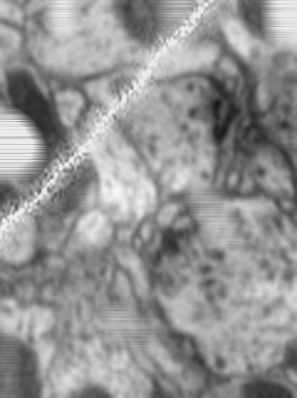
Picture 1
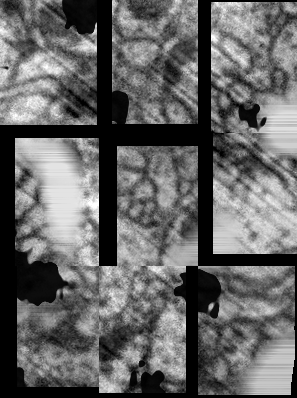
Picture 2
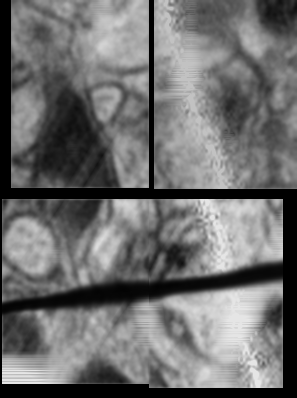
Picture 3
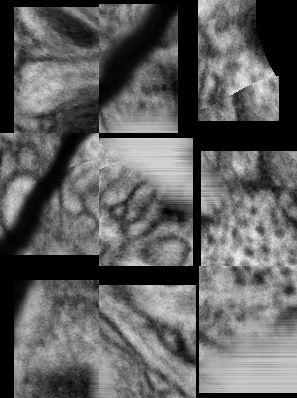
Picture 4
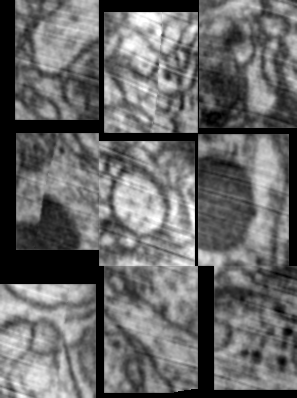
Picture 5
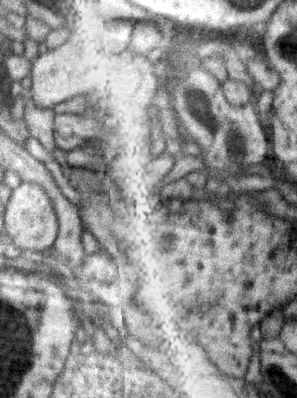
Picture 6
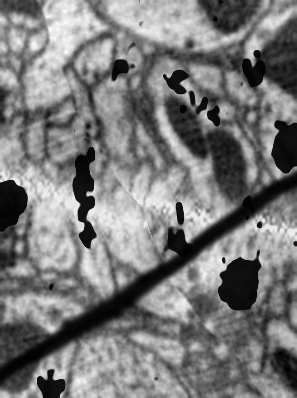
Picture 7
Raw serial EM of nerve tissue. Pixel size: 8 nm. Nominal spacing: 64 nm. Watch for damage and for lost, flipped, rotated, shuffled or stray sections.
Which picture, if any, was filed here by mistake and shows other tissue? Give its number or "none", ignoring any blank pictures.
2

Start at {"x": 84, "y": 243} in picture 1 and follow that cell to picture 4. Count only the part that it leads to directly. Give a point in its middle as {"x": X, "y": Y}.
{"x": 94, "y": 170}

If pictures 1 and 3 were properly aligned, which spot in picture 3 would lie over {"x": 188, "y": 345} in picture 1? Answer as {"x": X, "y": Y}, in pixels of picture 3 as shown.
{"x": 177, "y": 322}

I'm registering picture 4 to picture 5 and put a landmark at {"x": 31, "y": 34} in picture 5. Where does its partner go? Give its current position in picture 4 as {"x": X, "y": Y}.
{"x": 25, "y": 71}

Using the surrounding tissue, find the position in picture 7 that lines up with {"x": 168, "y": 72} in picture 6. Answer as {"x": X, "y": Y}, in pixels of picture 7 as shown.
{"x": 152, "y": 96}

